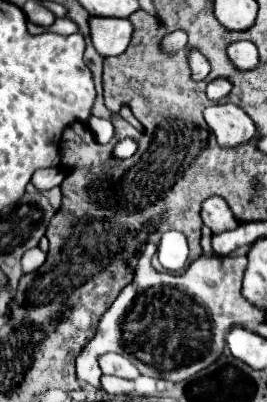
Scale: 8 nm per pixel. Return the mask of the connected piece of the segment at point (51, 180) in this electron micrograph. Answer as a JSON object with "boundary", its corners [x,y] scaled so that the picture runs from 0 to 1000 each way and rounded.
{"boundary":[[[180,415],[180,420],[142,420],[142,425],[120,435],[112,455],[120,455],[142,475],[180,475],[180,470],[225,460],[232,445],[240,445],[240,430],[232,430],[217,415]]]}

